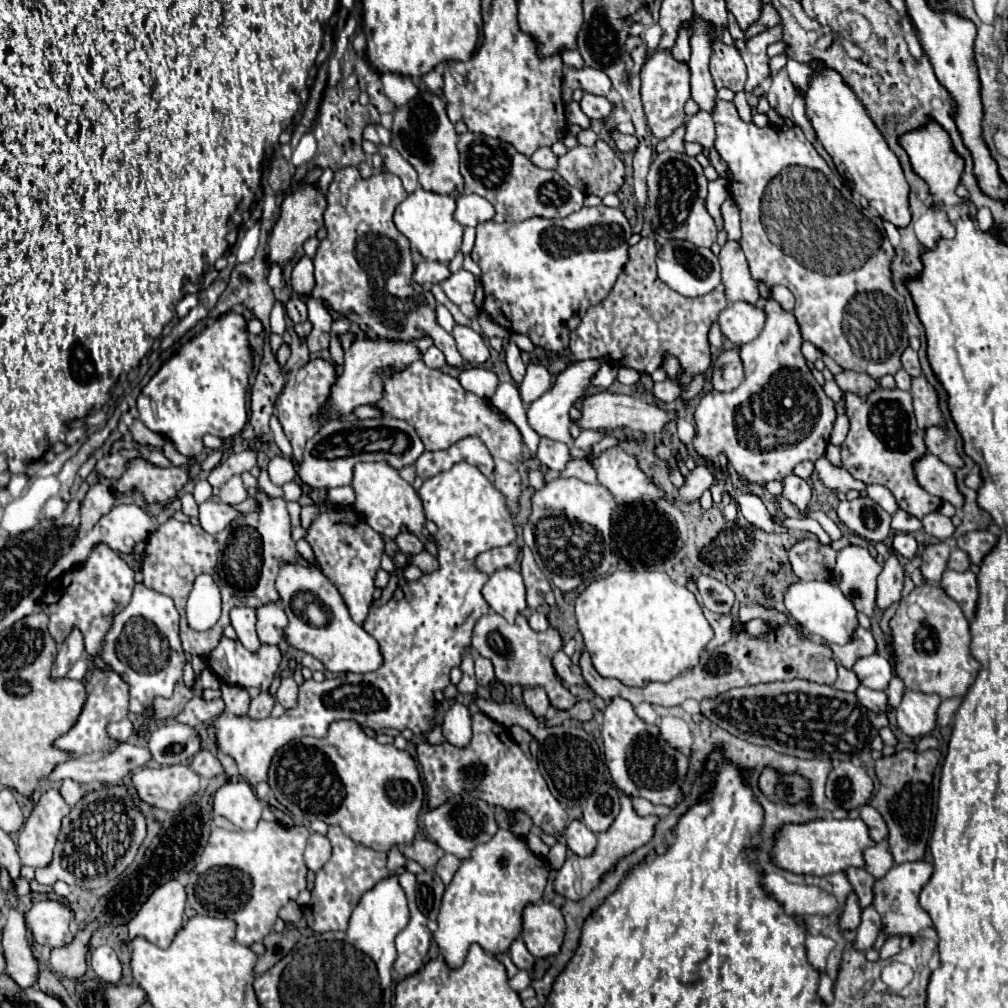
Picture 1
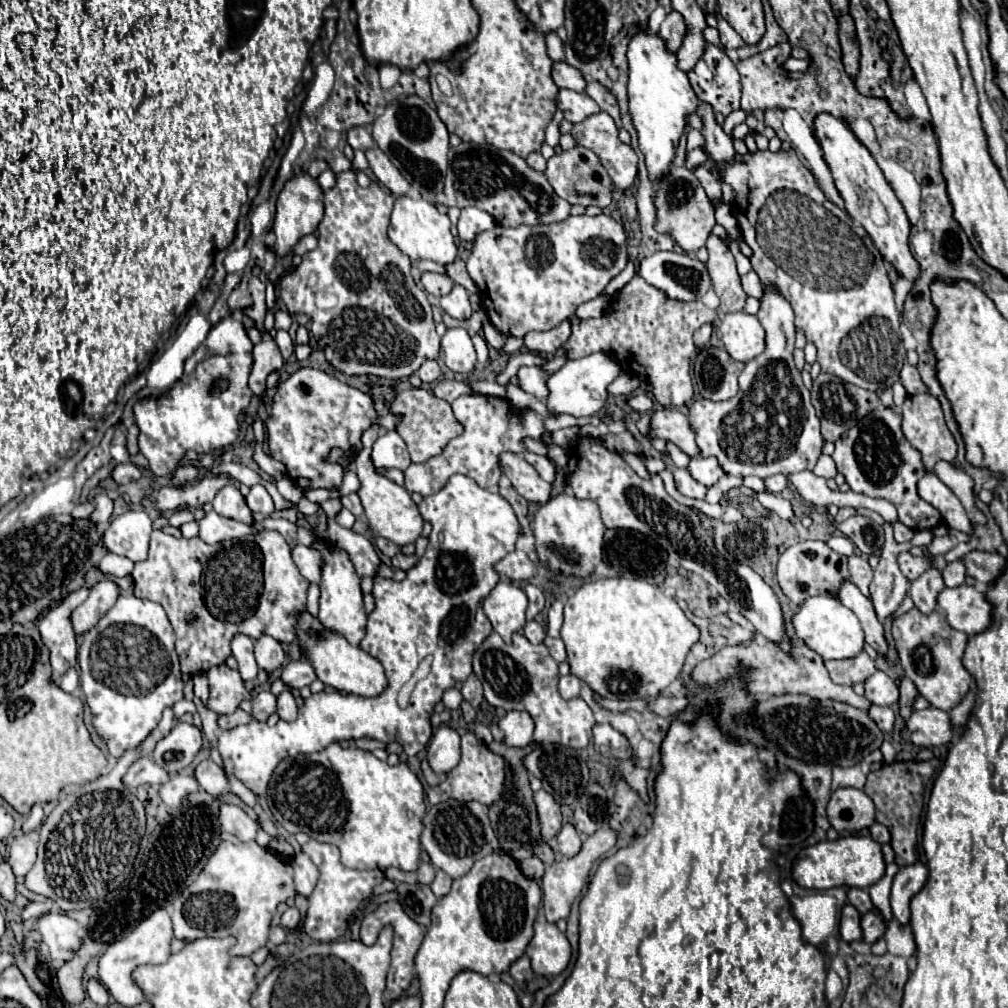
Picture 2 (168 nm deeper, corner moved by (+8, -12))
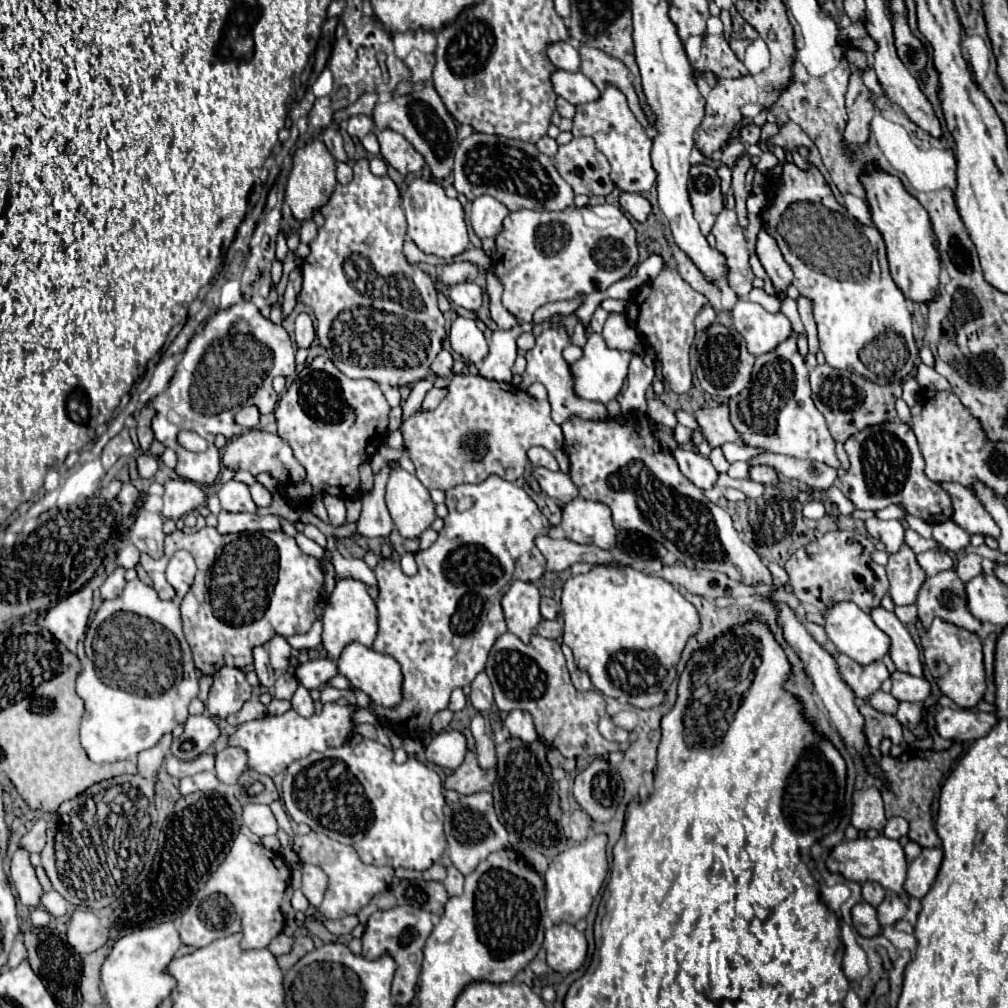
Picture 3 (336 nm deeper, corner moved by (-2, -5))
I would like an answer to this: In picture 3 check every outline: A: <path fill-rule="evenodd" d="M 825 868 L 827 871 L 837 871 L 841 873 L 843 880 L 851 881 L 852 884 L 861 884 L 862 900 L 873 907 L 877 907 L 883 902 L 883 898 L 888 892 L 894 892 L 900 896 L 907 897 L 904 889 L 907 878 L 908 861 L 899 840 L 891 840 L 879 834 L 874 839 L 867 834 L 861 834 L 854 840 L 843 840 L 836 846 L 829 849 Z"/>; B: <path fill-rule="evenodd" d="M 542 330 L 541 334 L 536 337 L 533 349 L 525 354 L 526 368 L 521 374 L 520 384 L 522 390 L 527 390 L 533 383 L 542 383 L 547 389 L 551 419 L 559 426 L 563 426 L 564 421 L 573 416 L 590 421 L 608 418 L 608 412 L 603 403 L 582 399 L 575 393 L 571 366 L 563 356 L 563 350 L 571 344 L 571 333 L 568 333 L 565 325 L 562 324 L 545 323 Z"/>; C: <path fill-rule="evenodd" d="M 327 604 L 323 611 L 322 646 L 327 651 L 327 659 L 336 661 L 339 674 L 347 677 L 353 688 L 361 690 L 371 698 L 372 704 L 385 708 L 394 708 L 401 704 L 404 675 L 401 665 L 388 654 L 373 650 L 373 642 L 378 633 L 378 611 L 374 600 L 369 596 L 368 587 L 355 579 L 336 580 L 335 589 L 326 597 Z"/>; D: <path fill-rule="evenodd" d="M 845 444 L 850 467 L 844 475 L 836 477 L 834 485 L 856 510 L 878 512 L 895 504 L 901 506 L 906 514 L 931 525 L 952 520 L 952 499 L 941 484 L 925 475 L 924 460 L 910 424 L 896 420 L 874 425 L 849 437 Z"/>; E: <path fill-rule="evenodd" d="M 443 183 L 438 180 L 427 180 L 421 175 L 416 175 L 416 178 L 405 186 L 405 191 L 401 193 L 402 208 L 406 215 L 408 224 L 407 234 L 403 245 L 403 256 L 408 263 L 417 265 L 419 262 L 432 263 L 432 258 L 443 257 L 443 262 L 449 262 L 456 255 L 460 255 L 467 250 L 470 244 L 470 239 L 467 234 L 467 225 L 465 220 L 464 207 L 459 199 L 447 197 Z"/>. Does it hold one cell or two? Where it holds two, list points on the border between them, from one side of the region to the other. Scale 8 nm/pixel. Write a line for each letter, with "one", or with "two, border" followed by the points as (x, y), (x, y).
A: two, border (861, 884), (866, 881), (875, 881), (888, 891)
B: one
C: two, border (372, 648), (359, 642), (351, 642), (340, 653), (336, 662)
D: one
E: two, border (406, 236), (418, 248), (431, 258)

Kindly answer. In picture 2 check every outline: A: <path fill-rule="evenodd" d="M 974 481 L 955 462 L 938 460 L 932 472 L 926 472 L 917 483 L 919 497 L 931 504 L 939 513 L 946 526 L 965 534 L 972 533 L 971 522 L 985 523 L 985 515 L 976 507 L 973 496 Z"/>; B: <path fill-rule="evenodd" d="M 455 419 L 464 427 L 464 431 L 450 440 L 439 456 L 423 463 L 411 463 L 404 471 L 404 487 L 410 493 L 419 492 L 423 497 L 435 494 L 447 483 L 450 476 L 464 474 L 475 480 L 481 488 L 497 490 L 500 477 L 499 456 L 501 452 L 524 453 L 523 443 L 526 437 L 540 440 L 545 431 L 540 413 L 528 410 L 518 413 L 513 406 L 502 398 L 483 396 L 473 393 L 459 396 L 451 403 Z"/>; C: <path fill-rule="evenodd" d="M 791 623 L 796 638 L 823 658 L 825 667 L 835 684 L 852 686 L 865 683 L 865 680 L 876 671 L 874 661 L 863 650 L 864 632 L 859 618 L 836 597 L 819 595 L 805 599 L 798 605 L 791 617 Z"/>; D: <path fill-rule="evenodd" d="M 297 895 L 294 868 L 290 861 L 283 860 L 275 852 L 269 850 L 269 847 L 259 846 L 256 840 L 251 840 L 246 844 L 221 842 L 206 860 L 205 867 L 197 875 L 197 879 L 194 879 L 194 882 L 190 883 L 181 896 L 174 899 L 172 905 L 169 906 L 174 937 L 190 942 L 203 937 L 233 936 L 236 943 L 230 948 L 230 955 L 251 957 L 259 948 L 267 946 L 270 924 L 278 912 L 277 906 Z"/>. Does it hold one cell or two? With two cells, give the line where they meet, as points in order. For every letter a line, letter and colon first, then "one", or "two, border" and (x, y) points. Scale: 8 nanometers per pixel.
A: two, border (932, 470), (959, 500), (971, 521)
B: one
C: two, border (863, 651), (851, 657), (826, 659), (824, 661)
D: one

